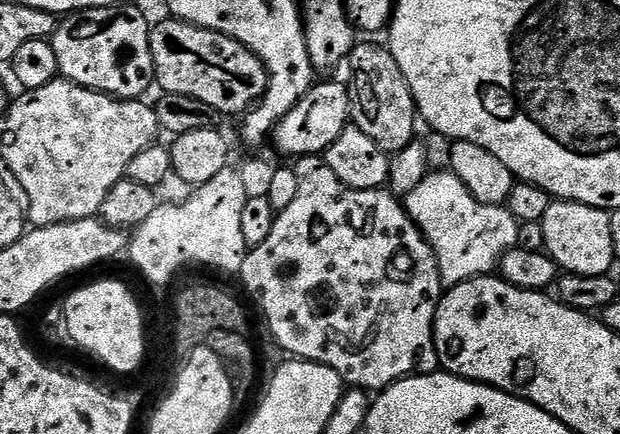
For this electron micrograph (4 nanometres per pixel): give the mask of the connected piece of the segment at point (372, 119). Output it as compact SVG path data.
M357 43L356 47L352 49L351 59L356 60L356 77L353 78L352 84L350 83L351 123L360 128L362 134L370 134L370 138L374 138L374 142L378 142L378 146L382 146L384 152L389 154L400 152L406 145L413 143L415 136L412 135L416 132L416 124L418 125L416 103L412 97L408 79L402 74L398 62L394 62L392 51L383 43Z

